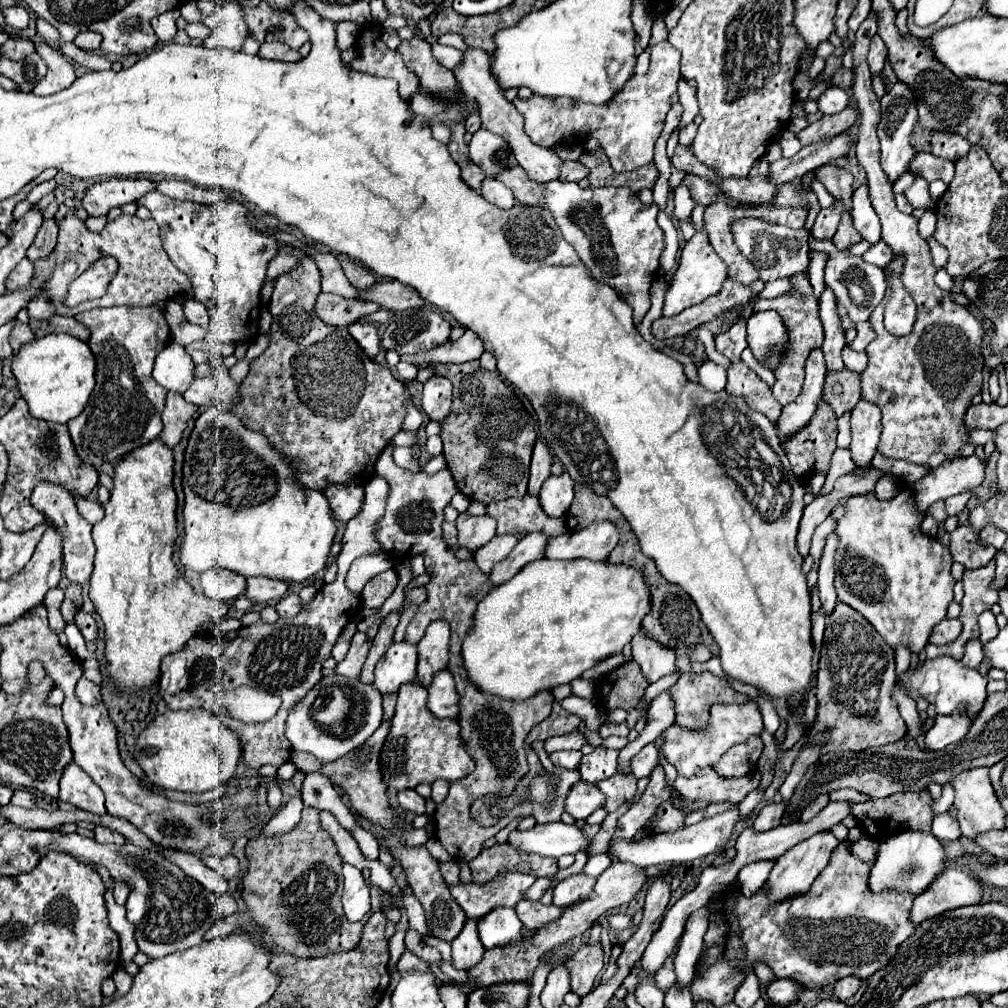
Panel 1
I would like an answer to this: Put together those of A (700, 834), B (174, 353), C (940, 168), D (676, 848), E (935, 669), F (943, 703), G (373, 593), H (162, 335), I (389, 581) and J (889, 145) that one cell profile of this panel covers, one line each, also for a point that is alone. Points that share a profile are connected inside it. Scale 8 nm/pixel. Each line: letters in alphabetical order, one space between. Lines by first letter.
A D
B
C
E F
G I
H
J

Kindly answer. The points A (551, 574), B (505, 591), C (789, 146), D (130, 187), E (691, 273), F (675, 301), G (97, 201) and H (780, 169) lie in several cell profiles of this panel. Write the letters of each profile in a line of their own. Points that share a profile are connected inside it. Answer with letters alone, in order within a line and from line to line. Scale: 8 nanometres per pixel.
A B
C
D G
E F
H

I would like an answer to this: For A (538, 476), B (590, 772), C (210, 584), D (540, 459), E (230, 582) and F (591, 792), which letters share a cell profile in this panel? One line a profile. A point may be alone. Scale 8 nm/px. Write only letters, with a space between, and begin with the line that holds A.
A D
B
C E
F

